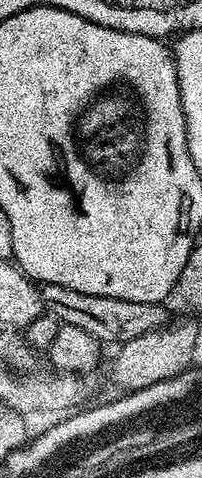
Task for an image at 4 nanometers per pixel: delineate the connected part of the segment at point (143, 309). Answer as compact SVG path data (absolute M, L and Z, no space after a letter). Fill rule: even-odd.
M49 283L43 284L39 292L47 314L58 317L62 325L74 325L74 329L83 329L102 345L108 345L108 343L119 345L126 341L134 341L134 337L142 337L142 333L150 333L159 327L167 327L170 322L167 306L164 303L143 303L142 301L122 301L118 297L98 297L90 293L78 293L74 289L66 289L66 285L50 285Z

